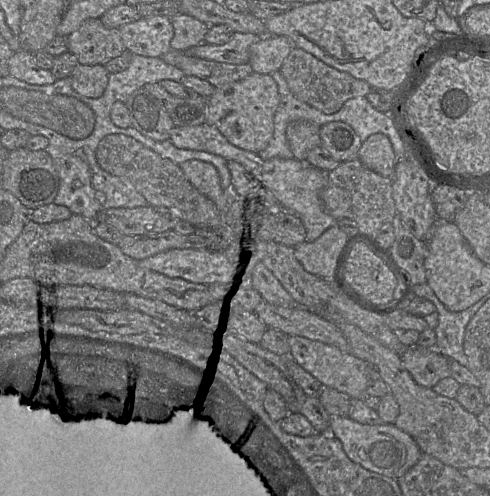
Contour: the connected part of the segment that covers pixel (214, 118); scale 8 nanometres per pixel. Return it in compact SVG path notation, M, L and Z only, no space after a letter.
M253 72L240 81L216 88L207 99L205 123L216 127L234 146L259 153L273 136L274 116L279 103L280 94L272 75Z

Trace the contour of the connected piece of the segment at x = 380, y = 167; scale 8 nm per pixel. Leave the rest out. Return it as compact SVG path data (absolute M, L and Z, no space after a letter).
M382 133L370 135L361 145L358 159L370 170L383 177L392 177L396 156L390 139Z

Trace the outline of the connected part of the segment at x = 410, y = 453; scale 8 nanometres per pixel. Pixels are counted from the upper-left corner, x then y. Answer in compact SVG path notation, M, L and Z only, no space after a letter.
M331 416L329 431L341 441L352 461L395 480L413 467L422 454L414 439L394 424L362 424L348 416Z

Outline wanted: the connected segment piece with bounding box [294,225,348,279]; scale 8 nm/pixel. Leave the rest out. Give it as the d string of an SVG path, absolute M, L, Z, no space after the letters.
M332 226L316 240L304 241L296 245L294 247L295 257L307 272L331 279L337 257L347 236L341 226Z

